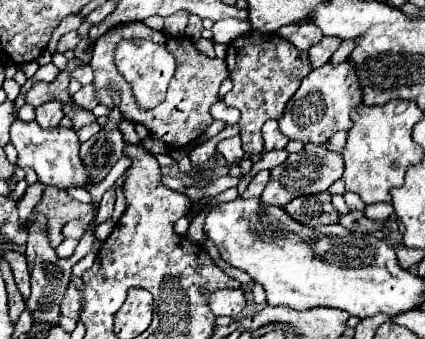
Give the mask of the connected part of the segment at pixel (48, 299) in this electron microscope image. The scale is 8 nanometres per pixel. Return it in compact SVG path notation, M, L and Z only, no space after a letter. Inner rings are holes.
M38 215L36 223L30 225L28 233L28 243L26 243L26 259L32 271L32 295L28 299L28 309L34 315L34 321L54 321L58 323L60 319L60 303L64 297L64 291L70 285L70 271L72 271L72 261L70 259L58 259L56 251L50 247L48 237L46 237L46 217Z

